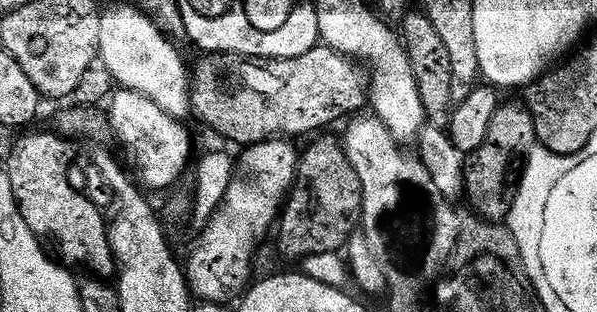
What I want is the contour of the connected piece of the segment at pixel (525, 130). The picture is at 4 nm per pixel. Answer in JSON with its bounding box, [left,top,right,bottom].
[462,103,535,222]

